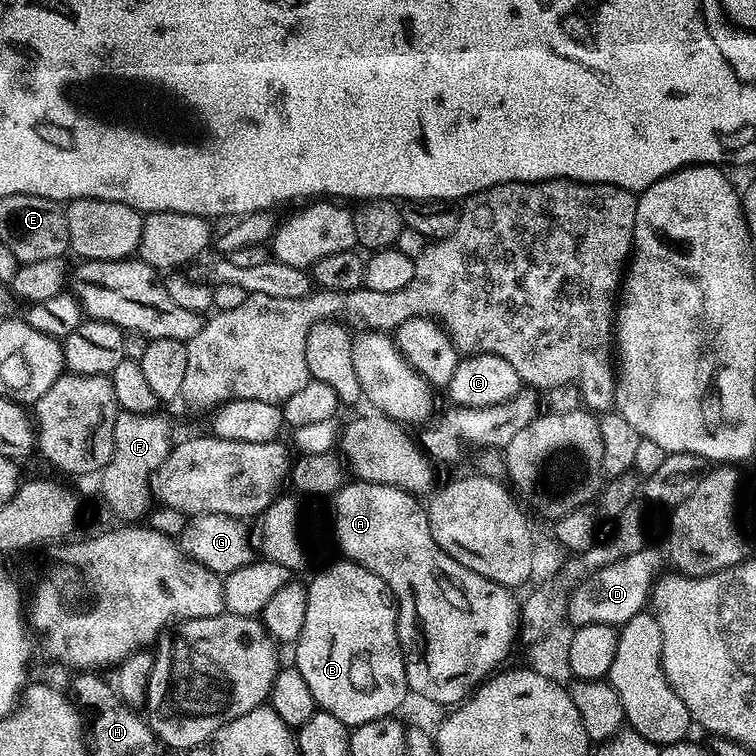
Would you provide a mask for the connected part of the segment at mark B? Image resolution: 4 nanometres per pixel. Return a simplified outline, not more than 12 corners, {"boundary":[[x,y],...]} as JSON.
{"boundary":[[307,581],[294,666],[355,726],[410,696],[387,582]]}

